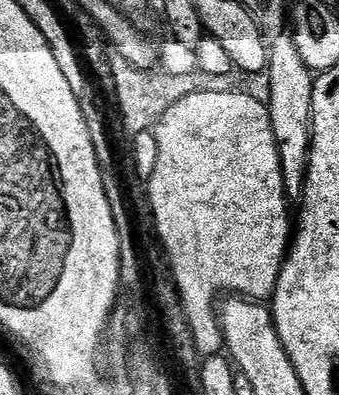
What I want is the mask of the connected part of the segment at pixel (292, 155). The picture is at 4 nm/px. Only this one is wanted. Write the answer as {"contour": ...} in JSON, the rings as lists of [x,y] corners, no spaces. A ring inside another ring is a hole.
{"contour":[[[281,35],[271,42],[266,72],[270,79],[270,95],[266,104],[276,146],[280,152],[284,188],[289,198],[296,199],[304,192],[304,180],[308,170],[308,152],[312,146],[314,73],[313,70],[306,67],[306,63],[302,63],[302,55],[298,55],[298,47],[288,35]]]}

